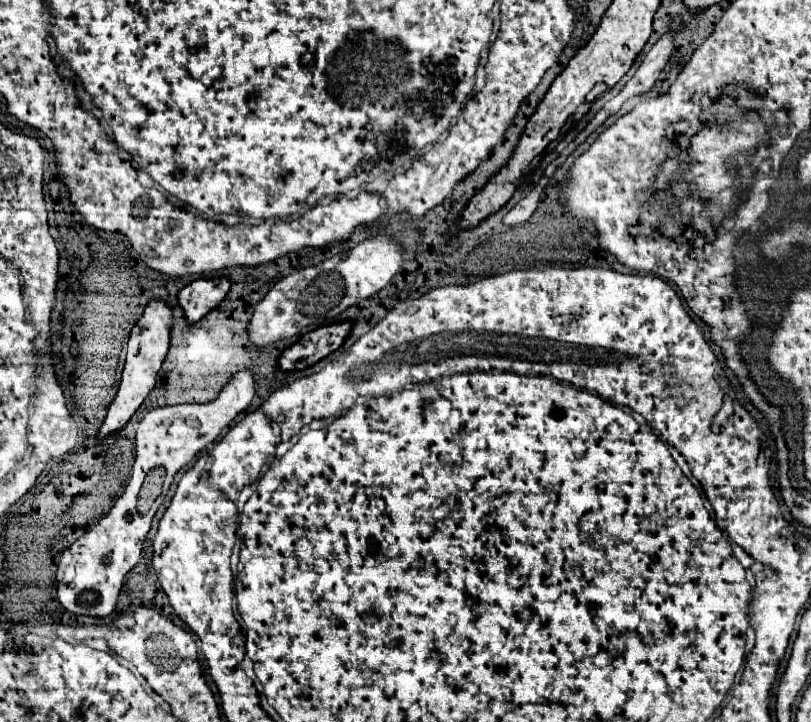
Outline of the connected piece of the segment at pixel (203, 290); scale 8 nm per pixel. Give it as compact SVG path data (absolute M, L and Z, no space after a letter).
M225 277L197 279L189 283L179 293L179 307L185 313L189 325L201 321L209 311L213 311L227 295L231 283Z

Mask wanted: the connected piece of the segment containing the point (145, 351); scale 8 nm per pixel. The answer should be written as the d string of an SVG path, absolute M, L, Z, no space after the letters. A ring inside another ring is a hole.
M151 301L147 305L143 317L131 331L131 337L127 343L127 361L125 361L125 369L123 369L123 379L121 379L121 385L119 385L119 391L117 391L113 403L107 409L107 417L99 429L99 437L97 437L99 441L103 441L105 437L109 437L115 431L121 431L127 425L127 421L133 417L133 413L139 409L139 405L147 399L151 389L155 387L155 377L157 377L161 363L167 355L167 349L169 349L171 319L173 319L173 311L167 303Z

